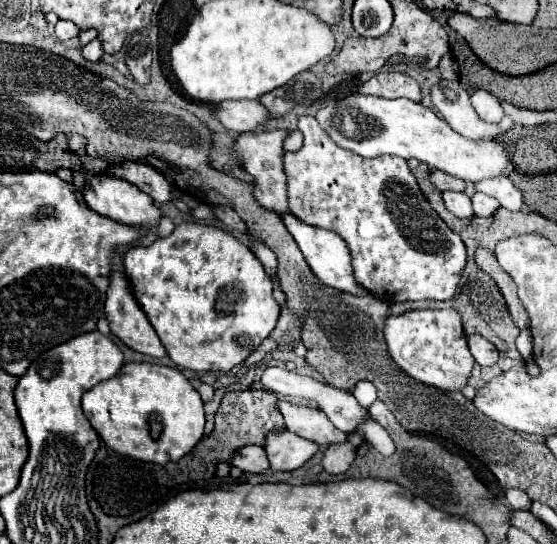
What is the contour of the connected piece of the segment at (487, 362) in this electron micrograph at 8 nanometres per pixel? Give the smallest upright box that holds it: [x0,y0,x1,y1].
[467,335,499,367]

